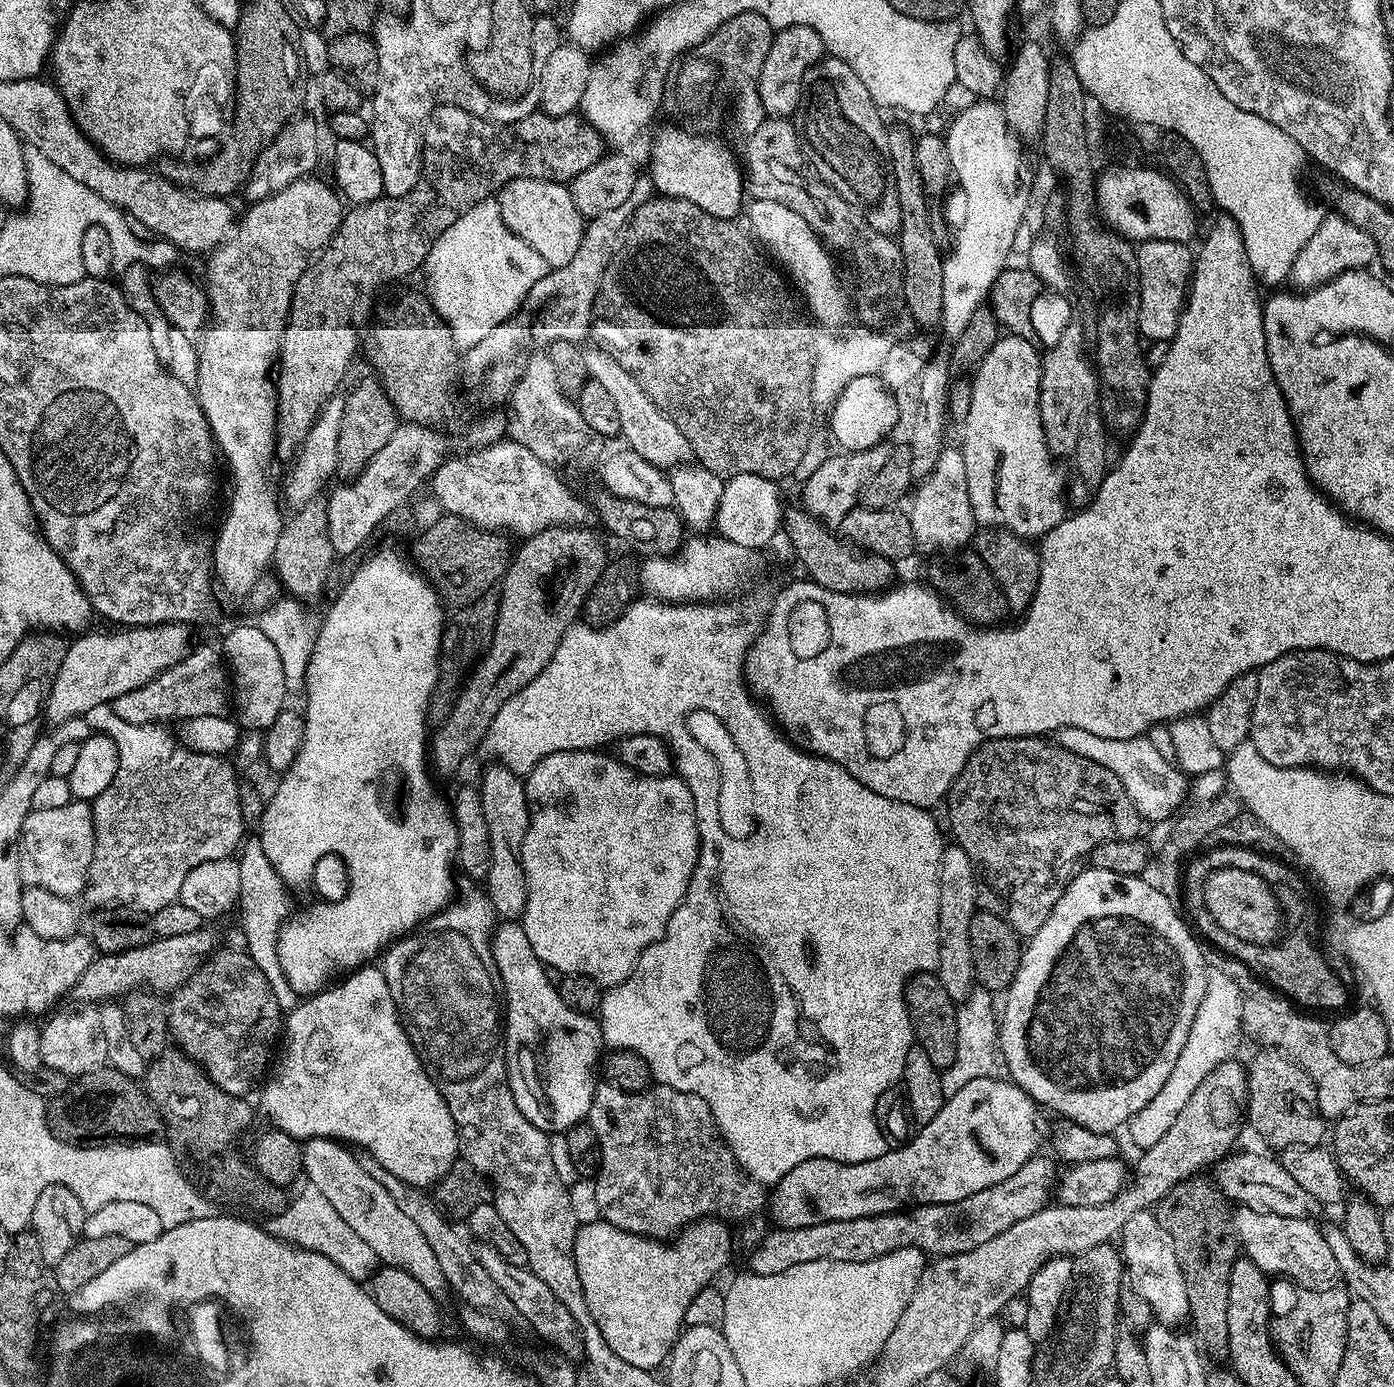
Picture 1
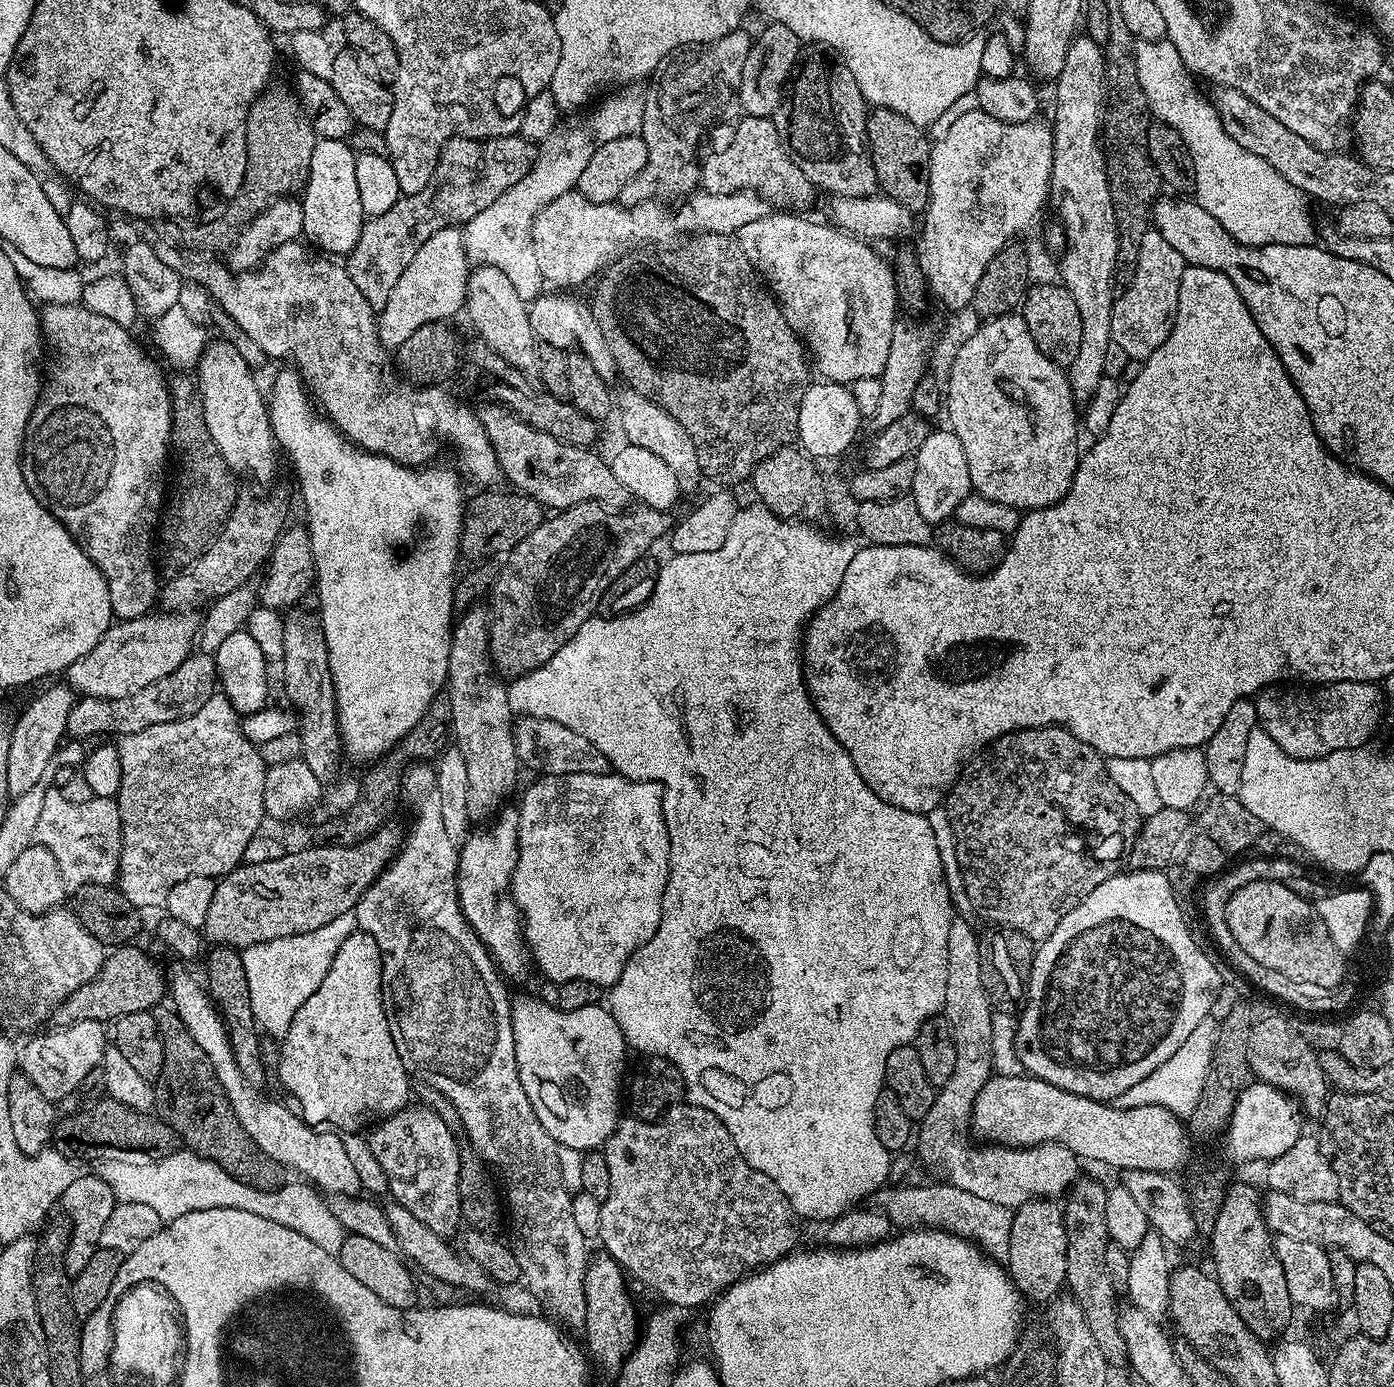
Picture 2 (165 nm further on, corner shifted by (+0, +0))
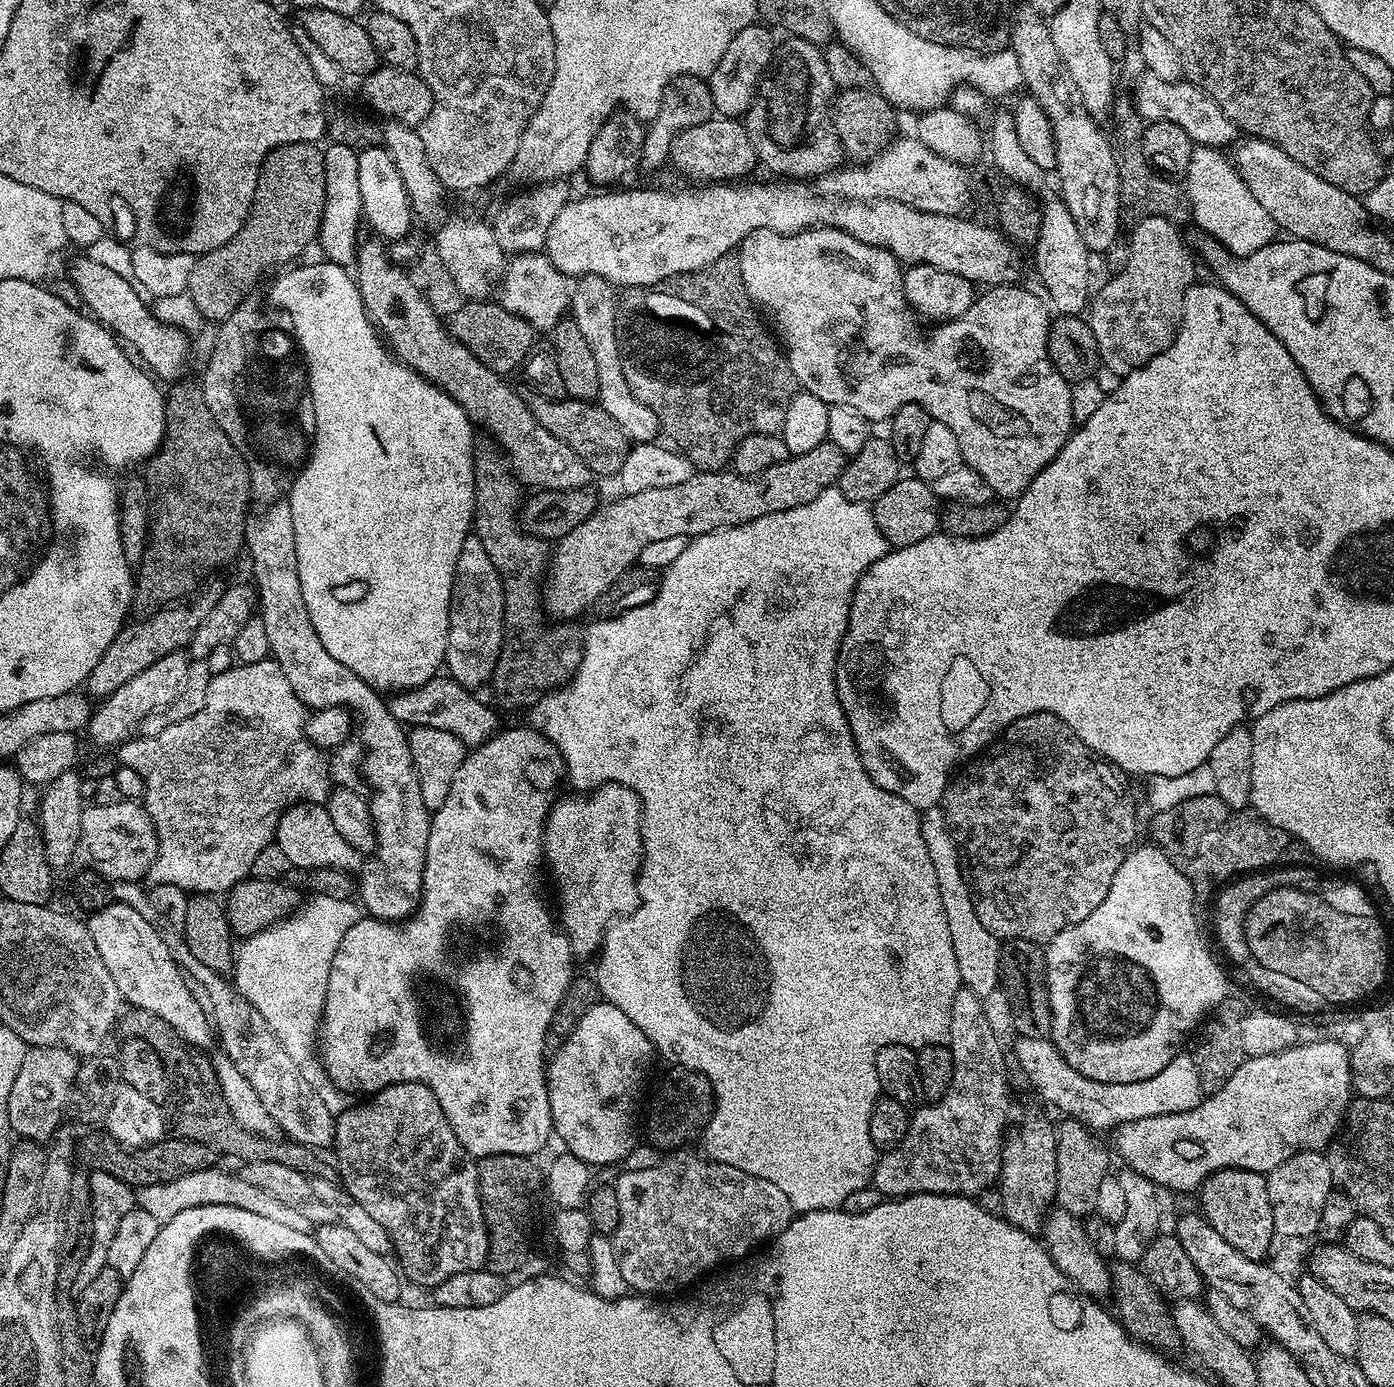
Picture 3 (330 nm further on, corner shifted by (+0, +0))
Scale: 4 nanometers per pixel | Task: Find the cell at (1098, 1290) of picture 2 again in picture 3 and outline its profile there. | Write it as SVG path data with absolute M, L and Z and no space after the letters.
M1064 1118L1061 1121L1056 1128L1058 1170L1055 1203L1070 1214L1087 1218L1095 1213L1098 1206L1098 1190L1110 1175L1108 1152L1096 1141L1097 1133L1084 1121L1073 1118Z

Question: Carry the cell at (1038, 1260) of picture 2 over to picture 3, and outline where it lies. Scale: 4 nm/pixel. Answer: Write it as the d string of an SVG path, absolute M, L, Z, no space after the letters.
M1028 1116L1020 1124L1016 1137L1005 1143L1003 1158L1000 1160L1000 1204L1002 1215L1014 1226L1033 1234L1044 1227L1044 1217L1048 1215L1056 1199L1056 1128L1044 1116Z

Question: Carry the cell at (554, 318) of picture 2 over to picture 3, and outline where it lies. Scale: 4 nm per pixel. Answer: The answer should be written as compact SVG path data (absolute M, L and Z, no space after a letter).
M540 252L513 255L502 273L502 284L503 280L499 303L510 310L510 314L518 314L518 318L530 322L533 330L550 330L559 320L565 319L572 302L570 280L548 261L547 255Z

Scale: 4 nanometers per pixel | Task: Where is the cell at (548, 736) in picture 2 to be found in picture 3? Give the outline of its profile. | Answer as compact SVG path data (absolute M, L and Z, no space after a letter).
M437 674L422 686L405 688L393 696L396 697L387 701L388 709L399 724L446 730L457 736L465 746L485 744L501 727L500 720L496 717L497 709L491 703L483 704L476 694L463 688L447 674Z

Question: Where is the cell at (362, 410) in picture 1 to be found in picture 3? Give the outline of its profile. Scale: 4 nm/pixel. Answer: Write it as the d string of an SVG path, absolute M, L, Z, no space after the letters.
M472 298L461 303L460 309L447 317L446 325L450 335L462 342L462 346L466 346L470 354L476 352L483 364L501 374L515 373L520 368L517 361L538 340L530 322L518 318L518 314L510 314L510 310L506 310L503 304L492 298Z

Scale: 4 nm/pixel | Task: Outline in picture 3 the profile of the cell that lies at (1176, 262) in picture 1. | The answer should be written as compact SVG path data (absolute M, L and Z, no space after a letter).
M1141 216L1132 228L1128 261L1117 276L1095 289L1086 319L1098 342L1100 363L1125 377L1174 342L1184 313L1184 295L1197 279L1196 264L1180 237L1181 229L1157 216Z

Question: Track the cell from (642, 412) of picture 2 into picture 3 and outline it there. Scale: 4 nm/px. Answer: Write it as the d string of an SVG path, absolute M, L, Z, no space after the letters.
M582 276L575 281L571 289L572 302L570 318L582 330L590 350L594 350L594 363L598 369L598 403L618 426L622 426L622 434L626 434L629 442L652 442L661 435L658 414L650 410L630 390L630 382L626 382L626 374L622 374L622 362L616 337L616 302L618 292L606 278Z

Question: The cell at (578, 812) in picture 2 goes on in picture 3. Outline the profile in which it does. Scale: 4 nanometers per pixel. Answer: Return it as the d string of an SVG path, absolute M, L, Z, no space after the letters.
M606 782L587 794L572 795L576 796L561 795L552 805L548 821L544 823L544 858L547 867L552 867L556 892L560 895L559 923L572 941L573 953L580 957L591 952L593 955L604 942L605 929L629 916L640 905L640 865L644 858L640 819L644 810L640 806L640 795L621 784Z

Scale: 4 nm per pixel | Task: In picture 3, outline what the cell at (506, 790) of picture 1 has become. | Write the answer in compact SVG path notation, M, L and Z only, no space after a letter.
M474 534L466 537L458 554L452 583L444 664L447 675L469 690L476 690L479 684L487 685L493 679L493 661L500 646L500 585L497 584L497 573L480 539Z

